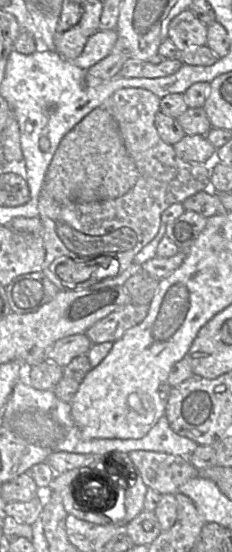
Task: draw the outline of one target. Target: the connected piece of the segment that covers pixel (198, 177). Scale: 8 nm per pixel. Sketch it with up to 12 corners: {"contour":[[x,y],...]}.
{"contour":[[122,88],[116,121],[136,184],[108,200],[38,198],[59,289],[113,278],[175,203],[210,189],[155,127],[161,98]]}

